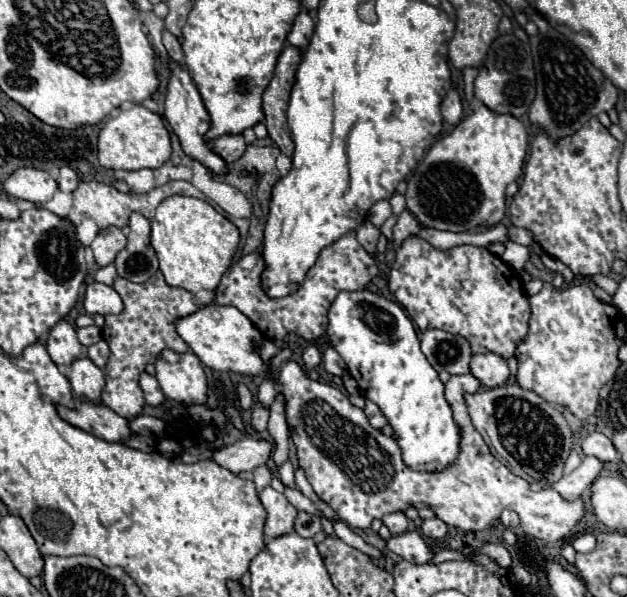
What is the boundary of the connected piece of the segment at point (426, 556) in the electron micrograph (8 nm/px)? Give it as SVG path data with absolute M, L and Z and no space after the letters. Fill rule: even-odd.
M405 532L401 536L389 536L385 540L387 550L395 552L397 556L401 556L407 562L413 564L425 564L427 560L431 560L433 552L427 548L427 544L423 542L423 538L417 532Z

